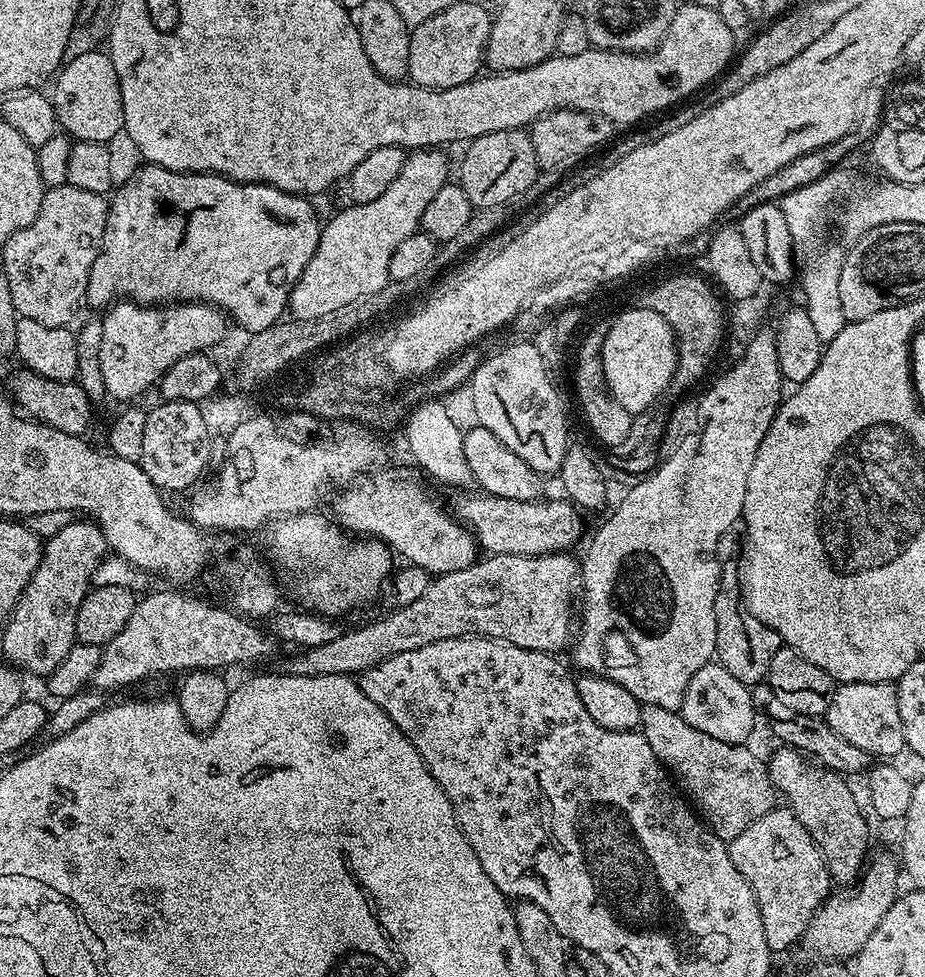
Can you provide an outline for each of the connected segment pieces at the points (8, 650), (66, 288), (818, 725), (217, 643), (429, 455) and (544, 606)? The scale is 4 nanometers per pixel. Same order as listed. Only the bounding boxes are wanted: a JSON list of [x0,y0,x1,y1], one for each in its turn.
[[3,524,109,678],[2,183,109,327],[751,682,870,778],[91,591,277,689],[403,399,473,488],[275,552,578,677]]

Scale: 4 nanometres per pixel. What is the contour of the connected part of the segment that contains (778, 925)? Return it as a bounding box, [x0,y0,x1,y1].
[728,806,833,954]

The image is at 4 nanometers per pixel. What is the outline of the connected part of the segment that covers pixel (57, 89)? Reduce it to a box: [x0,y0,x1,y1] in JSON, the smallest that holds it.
[50,51,124,144]

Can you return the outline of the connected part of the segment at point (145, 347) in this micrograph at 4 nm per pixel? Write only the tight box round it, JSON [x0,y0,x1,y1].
[102,302,230,402]

